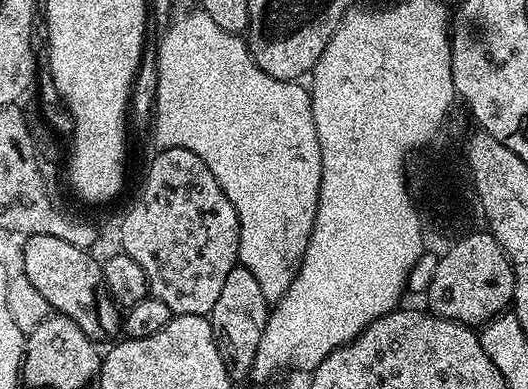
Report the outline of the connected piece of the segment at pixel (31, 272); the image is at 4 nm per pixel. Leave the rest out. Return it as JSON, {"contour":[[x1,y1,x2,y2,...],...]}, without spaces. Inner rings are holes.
{"contour":[[28,235,23,243,23,267,21,273,40,291,41,297,51,306,52,312,69,317,91,338,114,340,121,331,121,311,111,298,103,283,103,270,100,260,91,256,90,250,69,245,61,237]]}

